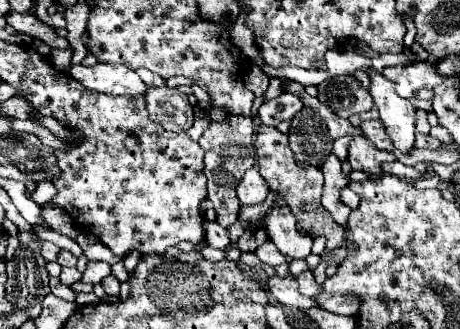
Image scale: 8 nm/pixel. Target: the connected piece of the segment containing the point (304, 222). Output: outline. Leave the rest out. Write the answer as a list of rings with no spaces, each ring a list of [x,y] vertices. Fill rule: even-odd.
[[[259,126],[257,128],[255,150],[257,150],[259,172],[267,180],[269,190],[275,192],[275,202],[285,200],[291,214],[297,220],[297,230],[305,232],[311,240],[317,240],[323,236],[327,240],[323,256],[333,256],[335,250],[339,250],[345,244],[347,230],[345,230],[345,226],[335,222],[333,216],[321,204],[321,196],[325,192],[321,170],[317,166],[307,164],[307,162],[297,162],[295,152],[289,146],[287,134],[281,134],[277,128],[271,128],[271,126]]]

